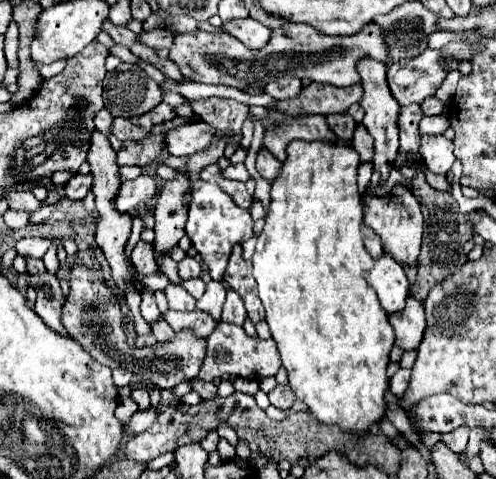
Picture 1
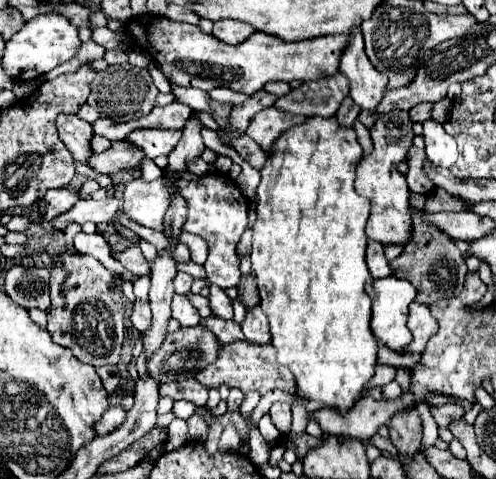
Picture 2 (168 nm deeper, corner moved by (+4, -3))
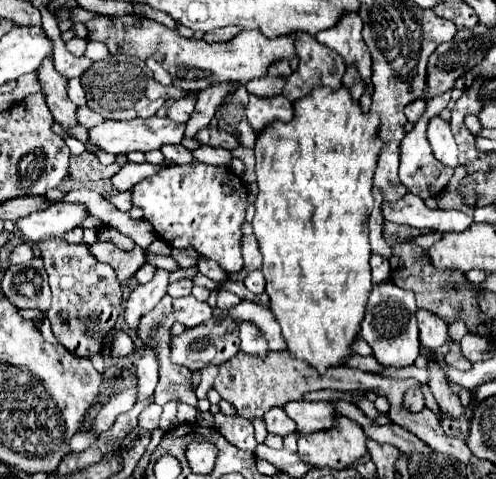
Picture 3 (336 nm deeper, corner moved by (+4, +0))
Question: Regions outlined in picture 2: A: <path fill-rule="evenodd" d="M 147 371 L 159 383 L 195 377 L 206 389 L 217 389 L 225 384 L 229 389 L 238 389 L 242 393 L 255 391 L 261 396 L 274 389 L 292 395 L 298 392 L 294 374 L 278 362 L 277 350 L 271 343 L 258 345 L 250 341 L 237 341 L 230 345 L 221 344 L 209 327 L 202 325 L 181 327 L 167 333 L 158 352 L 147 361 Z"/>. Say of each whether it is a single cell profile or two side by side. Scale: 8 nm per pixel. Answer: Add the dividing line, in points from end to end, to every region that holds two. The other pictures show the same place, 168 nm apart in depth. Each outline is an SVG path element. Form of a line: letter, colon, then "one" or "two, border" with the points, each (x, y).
A: two, border (222, 344), (217, 359), (212, 364), (201, 369), (195, 376)

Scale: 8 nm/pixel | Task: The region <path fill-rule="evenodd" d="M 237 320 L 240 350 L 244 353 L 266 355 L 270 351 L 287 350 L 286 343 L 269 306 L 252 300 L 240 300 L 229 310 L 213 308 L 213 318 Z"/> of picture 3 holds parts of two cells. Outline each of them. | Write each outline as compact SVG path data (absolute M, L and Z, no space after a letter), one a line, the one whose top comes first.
M240 300L238 305L229 310L220 310L218 306L213 308L213 318L230 318L237 323L252 322L265 336L271 351L287 350L286 343L281 335L281 327L278 325L269 306L252 300Z
M252 322L238 324L238 337L240 350L244 353L261 357L271 351L265 336Z

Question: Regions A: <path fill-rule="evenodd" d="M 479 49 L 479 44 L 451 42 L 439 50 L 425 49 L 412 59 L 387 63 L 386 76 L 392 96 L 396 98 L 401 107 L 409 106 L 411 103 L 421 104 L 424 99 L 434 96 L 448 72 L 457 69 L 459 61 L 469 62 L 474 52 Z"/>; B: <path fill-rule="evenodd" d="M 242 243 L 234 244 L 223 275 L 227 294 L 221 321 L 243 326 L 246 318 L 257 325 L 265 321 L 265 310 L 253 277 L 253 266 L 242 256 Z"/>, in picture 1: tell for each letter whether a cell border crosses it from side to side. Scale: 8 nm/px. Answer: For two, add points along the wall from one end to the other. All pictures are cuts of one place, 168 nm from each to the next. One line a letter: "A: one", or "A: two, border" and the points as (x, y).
A: one
B: two, border (226, 286), (228, 285), (239, 296), (243, 302), (247, 317)

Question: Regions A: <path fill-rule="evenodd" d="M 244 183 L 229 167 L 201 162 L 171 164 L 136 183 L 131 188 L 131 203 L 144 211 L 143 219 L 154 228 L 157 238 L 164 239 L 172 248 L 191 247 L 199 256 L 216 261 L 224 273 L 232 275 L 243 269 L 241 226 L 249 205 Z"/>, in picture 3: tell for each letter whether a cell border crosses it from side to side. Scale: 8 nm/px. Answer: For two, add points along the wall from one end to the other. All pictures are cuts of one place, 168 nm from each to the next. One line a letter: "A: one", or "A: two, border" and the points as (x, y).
A: one

